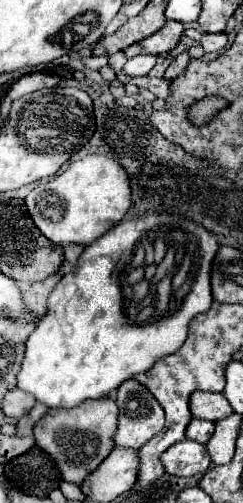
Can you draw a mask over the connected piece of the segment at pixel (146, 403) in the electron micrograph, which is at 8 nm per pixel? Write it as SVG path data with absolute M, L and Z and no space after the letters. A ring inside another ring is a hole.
M137 381L121 383L117 391L119 423L113 437L115 447L141 449L153 435L165 427L165 415L159 401Z

